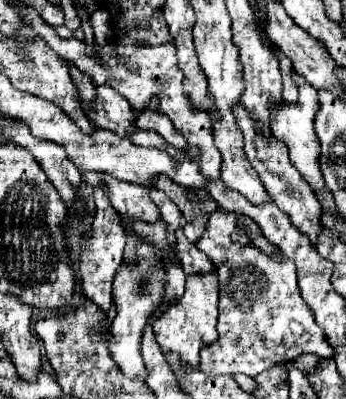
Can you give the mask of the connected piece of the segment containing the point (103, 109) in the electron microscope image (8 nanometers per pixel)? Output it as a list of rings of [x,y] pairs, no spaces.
[[[95,84],[93,88],[95,88],[95,98],[91,100],[91,106],[87,106],[81,100],[79,94],[77,94],[77,102],[81,104],[81,110],[85,112],[85,116],[95,126],[105,128],[105,130],[113,130],[121,138],[129,138],[135,146],[147,146],[147,148],[163,150],[163,152],[167,152],[173,158],[175,166],[179,166],[187,158],[185,150],[171,148],[153,130],[139,130],[135,126],[135,112],[133,112],[131,104],[119,92],[111,90],[111,86]]]

